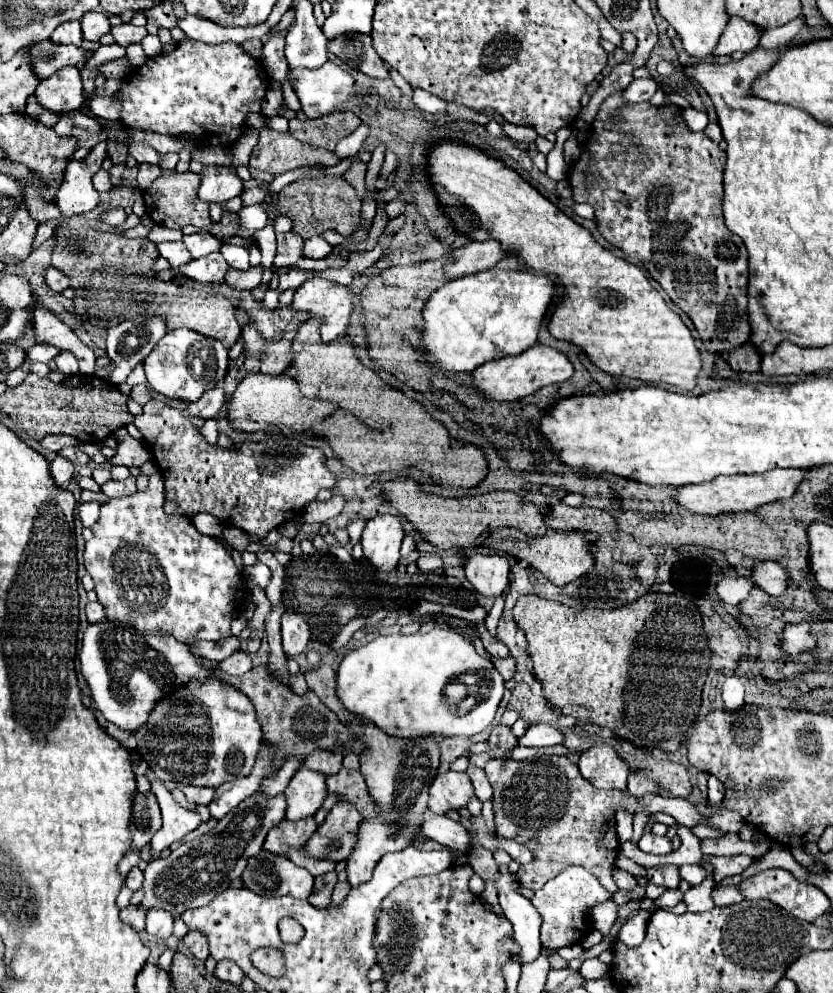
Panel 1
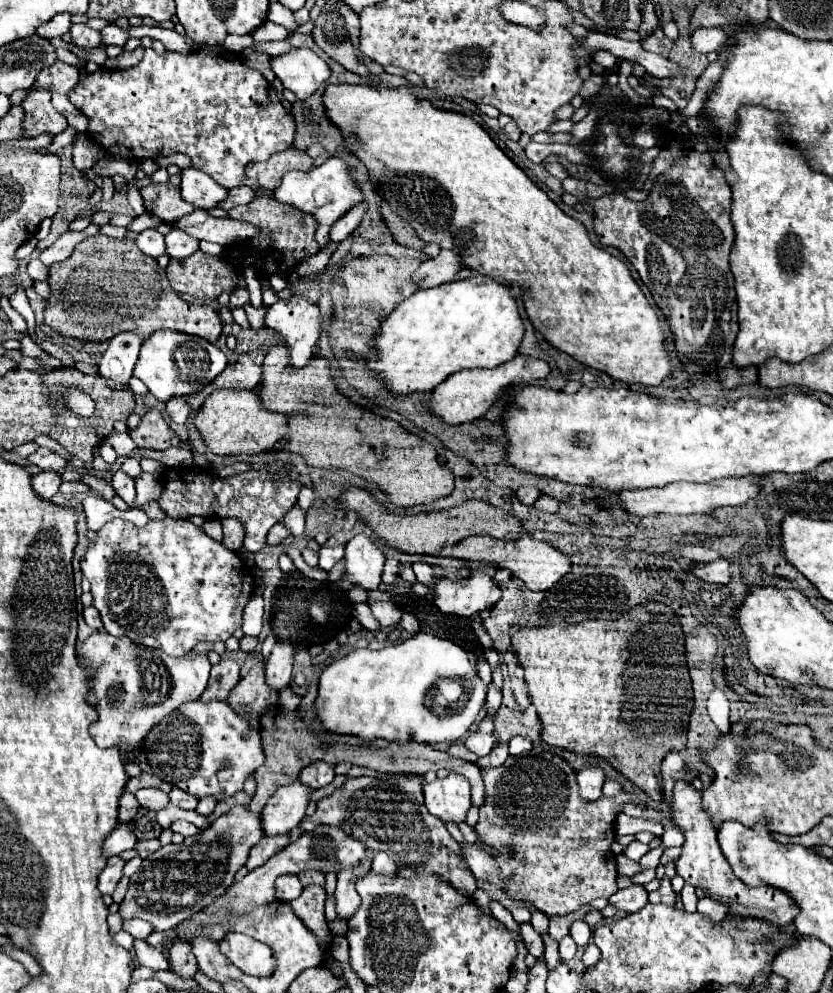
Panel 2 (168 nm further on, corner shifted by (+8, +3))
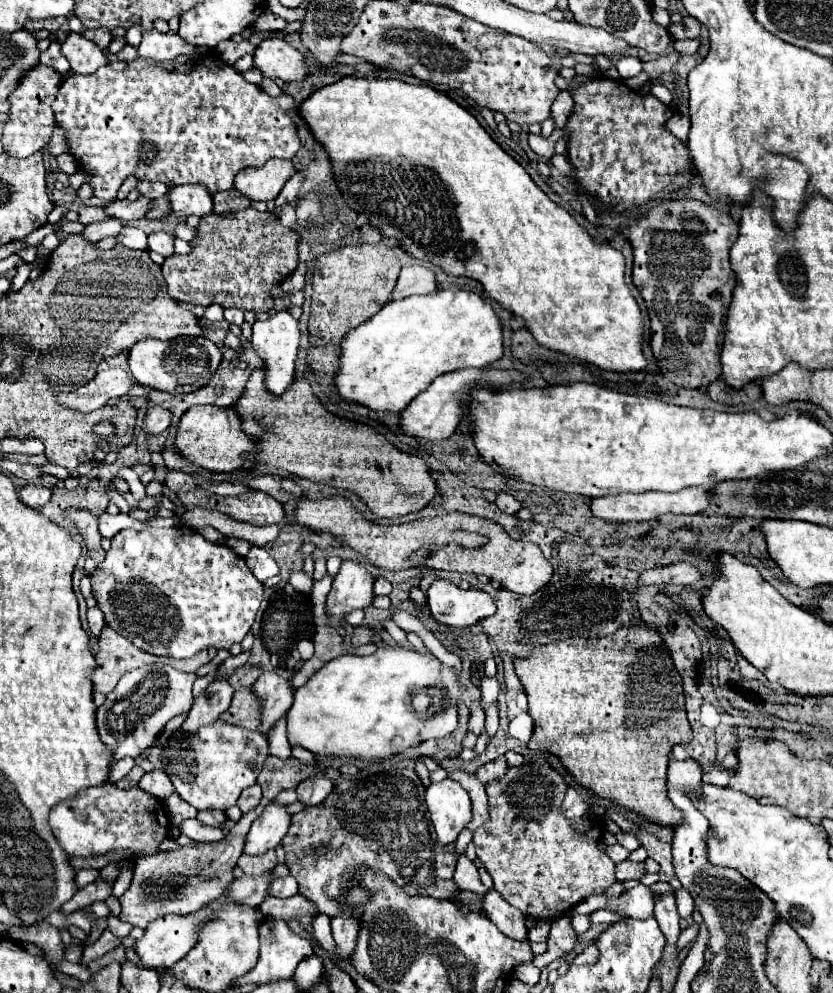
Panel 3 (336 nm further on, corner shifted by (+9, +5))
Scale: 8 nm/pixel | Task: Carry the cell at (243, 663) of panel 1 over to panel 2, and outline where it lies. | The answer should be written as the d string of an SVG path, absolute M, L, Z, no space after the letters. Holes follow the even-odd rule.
M223 660L211 668L207 690L201 694L201 702L225 700L239 682L239 664L235 660Z

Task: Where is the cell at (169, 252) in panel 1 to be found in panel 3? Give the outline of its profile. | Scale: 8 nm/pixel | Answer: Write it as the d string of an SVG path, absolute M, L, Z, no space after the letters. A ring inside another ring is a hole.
M124 226L122 232L118 234L118 242L126 248L148 250L148 234L140 228L134 228L134 226Z

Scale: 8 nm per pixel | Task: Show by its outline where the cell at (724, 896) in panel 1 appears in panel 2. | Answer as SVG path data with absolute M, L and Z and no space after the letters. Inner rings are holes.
M701 898L699 904L697 904L697 910L705 918L709 918L713 924L721 922L725 918L725 914L727 914L727 906L717 902L717 900L711 900L711 898Z

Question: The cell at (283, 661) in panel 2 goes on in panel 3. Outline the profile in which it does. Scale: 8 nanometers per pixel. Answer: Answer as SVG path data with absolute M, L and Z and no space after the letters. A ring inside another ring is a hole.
M276 670L262 672L252 688L262 702L262 724L258 726L258 732L268 734L274 722L290 710L294 690L290 686L290 680Z

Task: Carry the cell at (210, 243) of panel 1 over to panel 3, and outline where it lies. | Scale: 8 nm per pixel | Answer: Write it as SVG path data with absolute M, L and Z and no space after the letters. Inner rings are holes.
M154 232L148 236L148 248L162 256L172 256L174 254L174 238L166 232Z

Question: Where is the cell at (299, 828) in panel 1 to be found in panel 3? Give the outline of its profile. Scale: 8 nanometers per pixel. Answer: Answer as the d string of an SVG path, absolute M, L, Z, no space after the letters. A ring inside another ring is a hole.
M268 850L268 854L258 854L258 856L250 856L250 854L242 854L238 860L238 866L244 870L244 874L248 876L260 876L260 874L268 874L272 872L272 868L278 864L274 850Z

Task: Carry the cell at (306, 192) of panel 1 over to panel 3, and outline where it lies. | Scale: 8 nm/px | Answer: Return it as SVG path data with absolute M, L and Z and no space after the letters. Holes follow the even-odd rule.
M254 206L244 208L236 214L208 214L200 220L200 234L192 240L192 254L174 254L164 260L162 272L168 282L170 298L178 302L192 304L220 304L224 308L234 306L242 310L254 310L256 314L264 314L272 308L272 288L286 280L298 266L298 232L294 228L286 228L274 212L260 212Z

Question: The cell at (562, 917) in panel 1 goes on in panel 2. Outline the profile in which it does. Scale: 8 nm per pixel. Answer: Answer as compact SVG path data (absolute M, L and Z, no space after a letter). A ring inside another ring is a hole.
M543 934L543 940L545 940L545 962L547 962L547 968L555 970L557 964L561 962L559 952L557 952L557 942L551 940L549 934Z

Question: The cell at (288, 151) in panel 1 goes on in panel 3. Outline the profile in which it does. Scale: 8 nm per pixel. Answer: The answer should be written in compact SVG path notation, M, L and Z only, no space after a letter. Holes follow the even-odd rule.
M272 158L260 168L242 170L234 180L234 188L250 200L274 200L288 178L294 174L296 166L292 160Z

